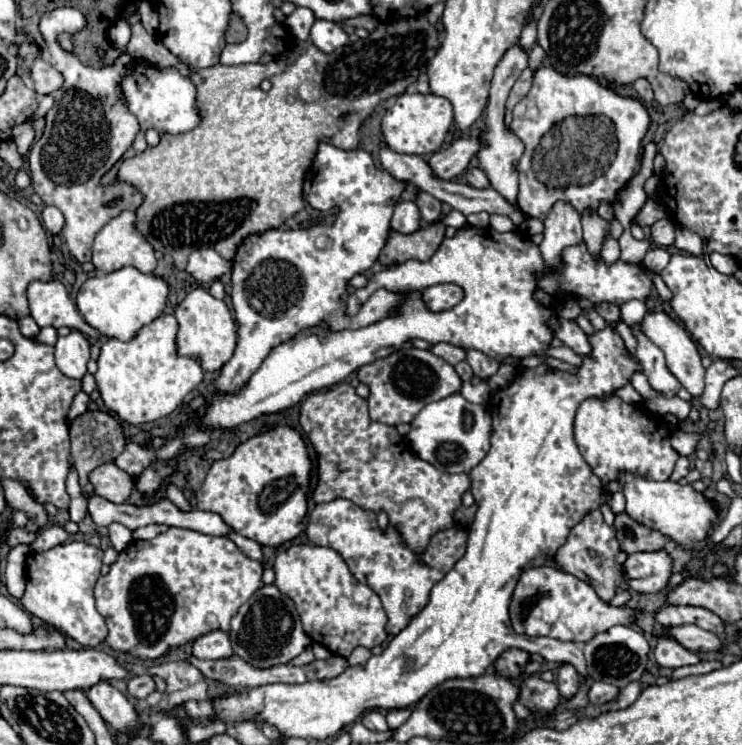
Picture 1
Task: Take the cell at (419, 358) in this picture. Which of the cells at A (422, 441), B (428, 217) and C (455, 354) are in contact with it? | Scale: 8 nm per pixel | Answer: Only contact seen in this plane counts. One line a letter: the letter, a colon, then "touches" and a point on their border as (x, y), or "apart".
A: touches (433, 401)
B: apart
C: touches (441, 358)

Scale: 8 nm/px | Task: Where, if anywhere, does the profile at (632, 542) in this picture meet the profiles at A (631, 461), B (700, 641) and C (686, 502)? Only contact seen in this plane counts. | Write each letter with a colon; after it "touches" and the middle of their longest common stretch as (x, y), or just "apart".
A: apart
B: apart
C: touches (648, 526)

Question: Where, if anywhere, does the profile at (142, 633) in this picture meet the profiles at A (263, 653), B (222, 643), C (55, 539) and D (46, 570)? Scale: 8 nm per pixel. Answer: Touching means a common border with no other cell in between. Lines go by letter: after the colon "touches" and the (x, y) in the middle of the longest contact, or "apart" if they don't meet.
A: touches (240, 606)
B: touches (209, 632)
C: apart
D: touches (97, 609)

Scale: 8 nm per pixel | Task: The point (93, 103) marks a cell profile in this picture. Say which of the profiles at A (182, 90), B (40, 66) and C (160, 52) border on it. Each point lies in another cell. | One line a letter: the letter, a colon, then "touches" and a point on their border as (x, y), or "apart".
A: touches (122, 98)
B: touches (58, 71)
C: touches (130, 55)

